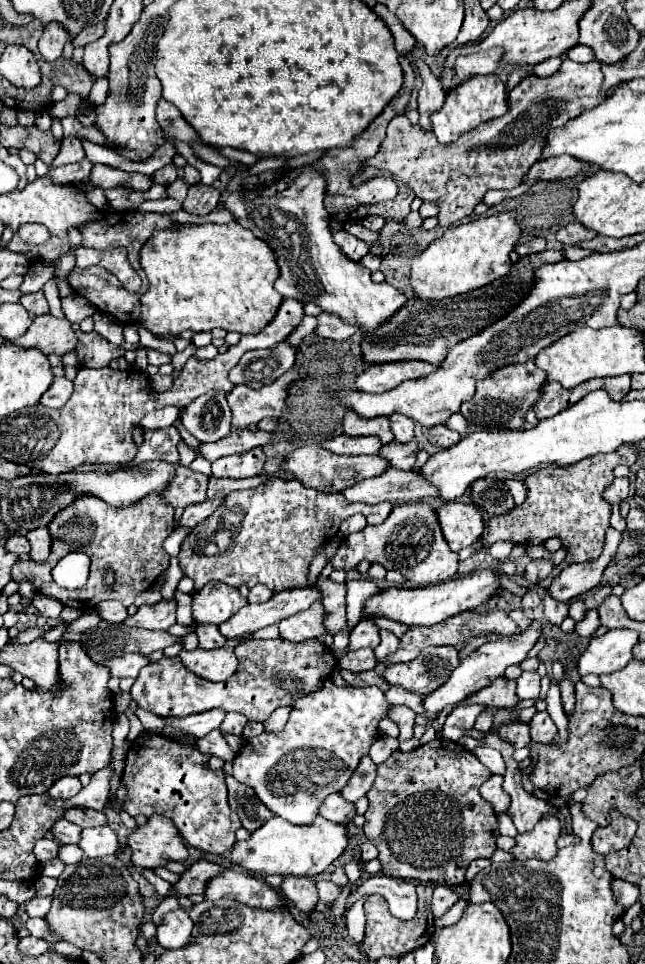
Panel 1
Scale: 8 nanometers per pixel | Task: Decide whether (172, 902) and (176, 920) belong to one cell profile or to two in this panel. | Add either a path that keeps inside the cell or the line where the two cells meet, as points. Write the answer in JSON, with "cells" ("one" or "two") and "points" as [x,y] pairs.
{"cells":"two","points":[[157,926],[159,926],[162,923],[163,917],[167,913],[171,911],[176,911],[180,908]]}

